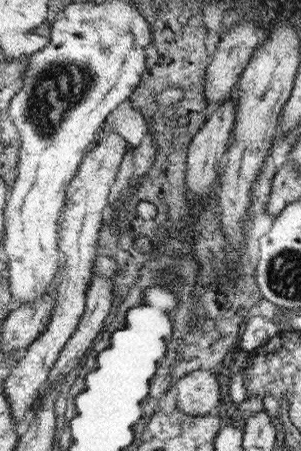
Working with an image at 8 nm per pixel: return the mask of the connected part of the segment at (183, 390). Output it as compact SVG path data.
M198 369L185 374L176 383L177 407L190 416L208 416L218 412L220 389L210 371Z

